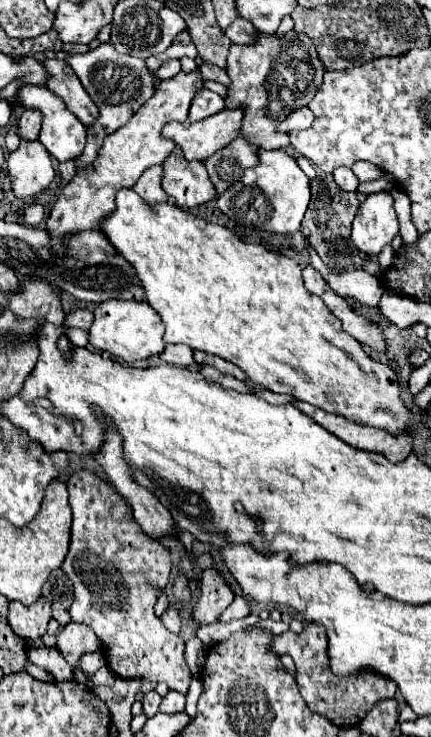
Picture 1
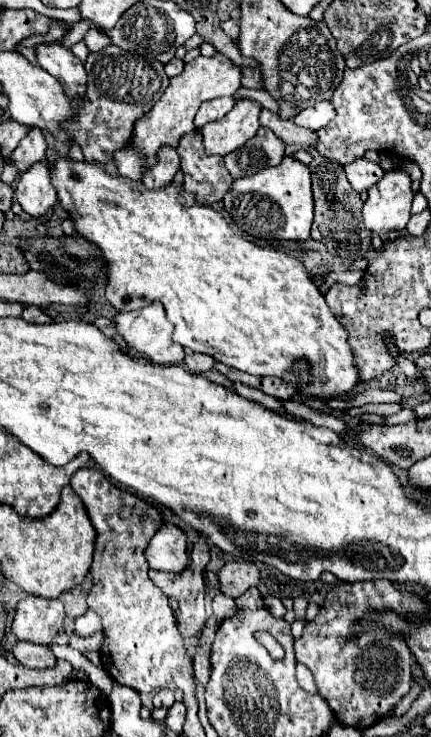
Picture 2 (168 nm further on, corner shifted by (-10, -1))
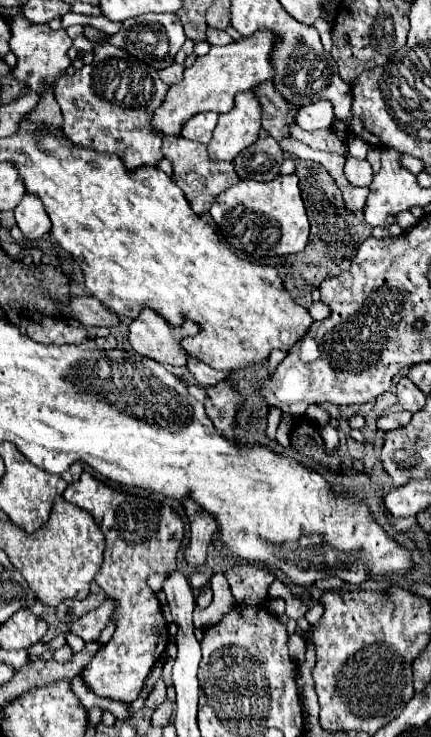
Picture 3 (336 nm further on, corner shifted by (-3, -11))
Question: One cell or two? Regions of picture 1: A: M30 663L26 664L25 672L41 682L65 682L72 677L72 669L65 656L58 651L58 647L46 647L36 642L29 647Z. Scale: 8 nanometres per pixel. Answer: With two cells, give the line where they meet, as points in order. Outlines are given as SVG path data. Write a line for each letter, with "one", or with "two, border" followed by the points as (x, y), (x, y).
A: two, border (30, 662), (45, 669), (55, 680)

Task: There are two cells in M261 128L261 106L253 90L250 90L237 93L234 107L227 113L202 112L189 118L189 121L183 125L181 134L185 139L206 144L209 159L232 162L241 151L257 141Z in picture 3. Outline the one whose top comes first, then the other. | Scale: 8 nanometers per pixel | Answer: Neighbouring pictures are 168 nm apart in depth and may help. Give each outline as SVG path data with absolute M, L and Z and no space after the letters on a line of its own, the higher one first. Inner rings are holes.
M253 90L237 93L234 107L220 113L207 146L209 159L232 162L258 139L262 128L261 106Z
M215 112L197 113L182 127L181 134L185 139L202 144L209 144L212 133L215 130L219 114Z

